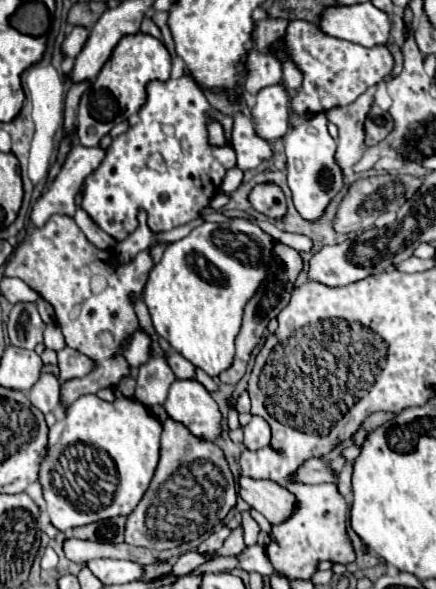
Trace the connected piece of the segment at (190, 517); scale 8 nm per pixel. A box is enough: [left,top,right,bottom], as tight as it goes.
[126,416,236,552]

